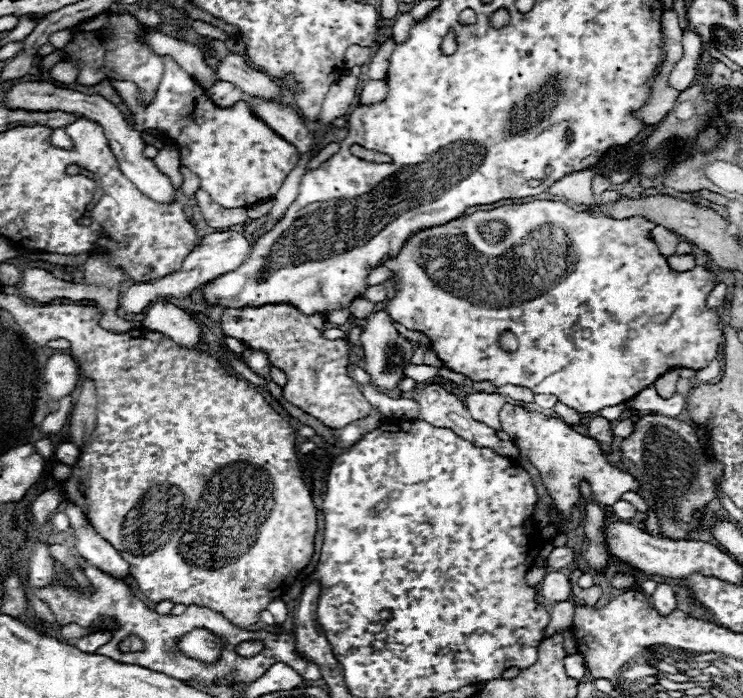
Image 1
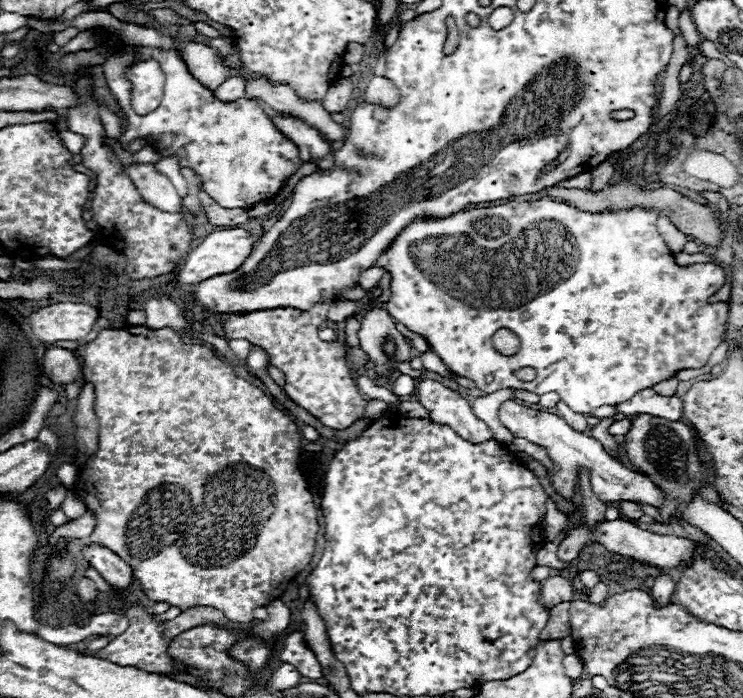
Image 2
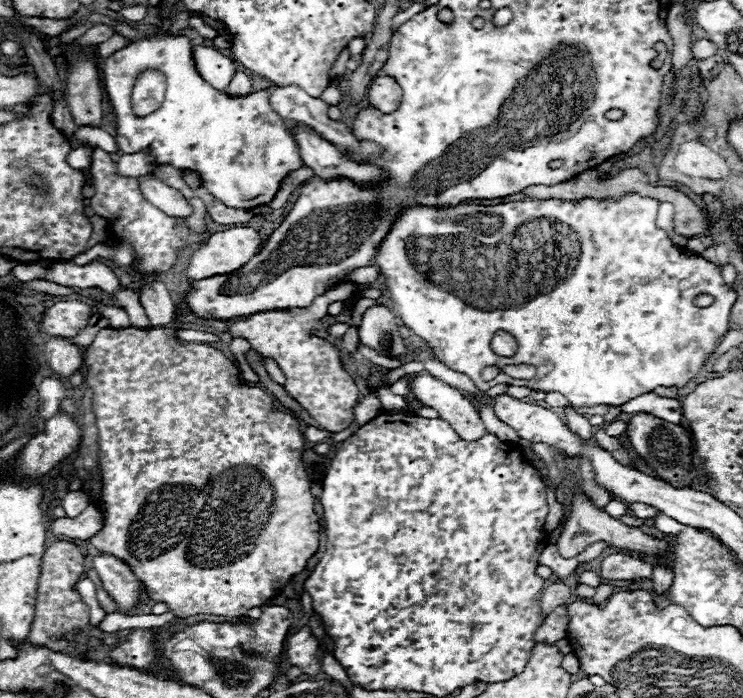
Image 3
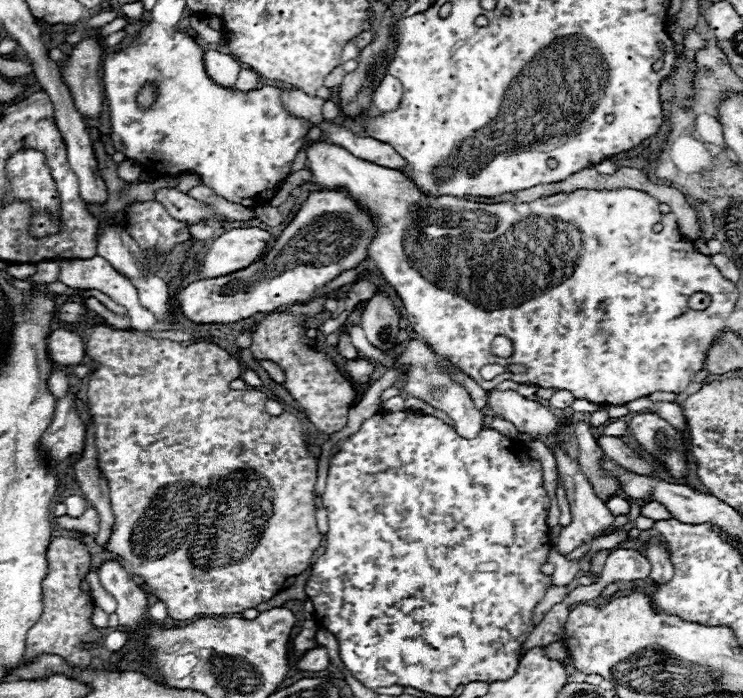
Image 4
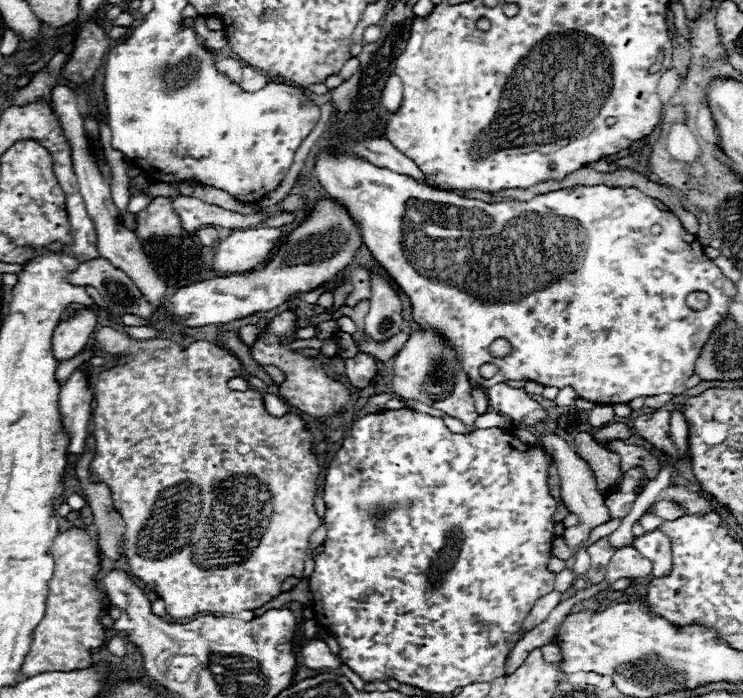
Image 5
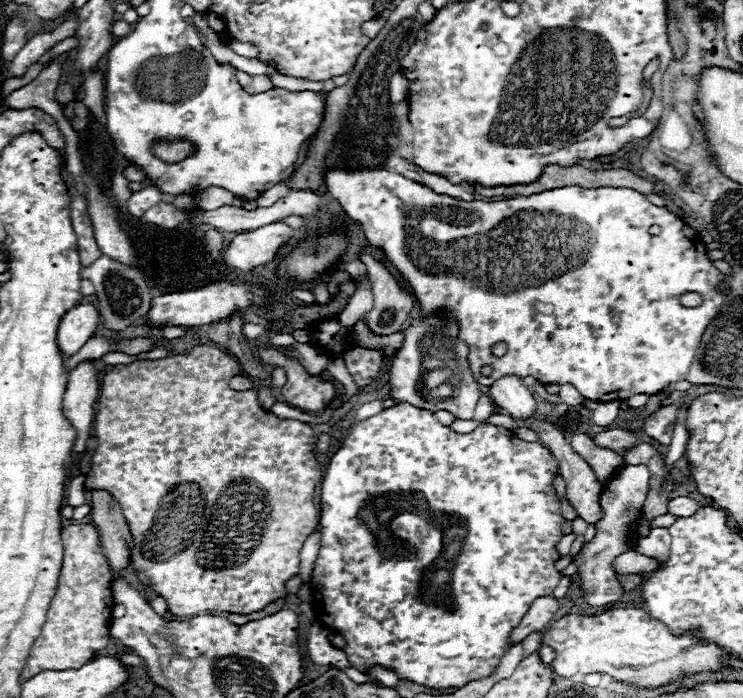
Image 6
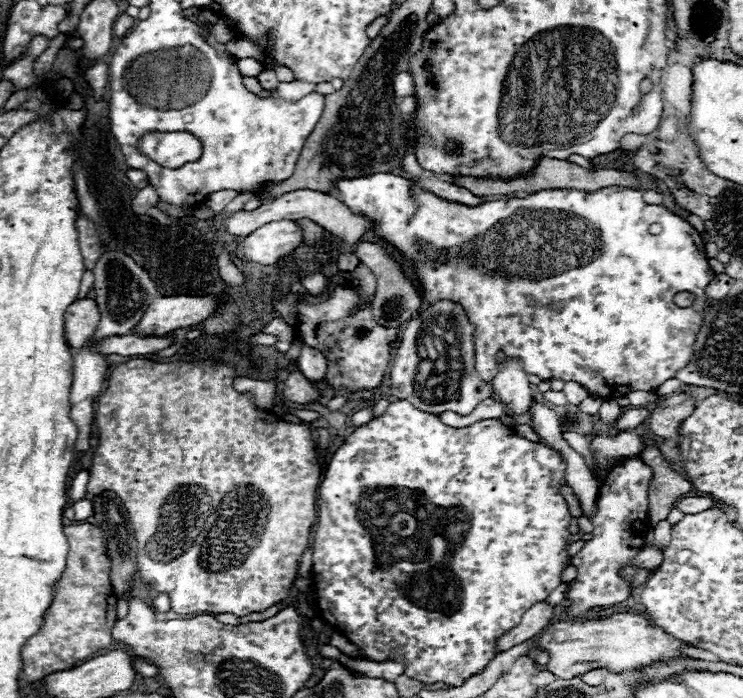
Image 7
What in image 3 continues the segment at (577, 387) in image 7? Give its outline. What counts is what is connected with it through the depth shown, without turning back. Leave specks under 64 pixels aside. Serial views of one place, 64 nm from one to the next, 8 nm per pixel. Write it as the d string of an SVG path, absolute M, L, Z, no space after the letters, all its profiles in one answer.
M548 392L544 402L546 402L550 408L564 408L564 406L570 406L568 398L566 398L564 394L560 394L560 392Z

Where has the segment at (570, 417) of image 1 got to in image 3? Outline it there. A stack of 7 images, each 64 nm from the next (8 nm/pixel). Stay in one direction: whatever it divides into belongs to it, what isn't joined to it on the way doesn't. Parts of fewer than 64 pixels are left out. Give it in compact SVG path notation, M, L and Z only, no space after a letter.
M566 408L566 414L568 414L570 430L576 432L584 442L590 442L590 440L592 440L592 426L590 426L590 422L588 422L582 414L576 414L576 412L570 410L570 408Z

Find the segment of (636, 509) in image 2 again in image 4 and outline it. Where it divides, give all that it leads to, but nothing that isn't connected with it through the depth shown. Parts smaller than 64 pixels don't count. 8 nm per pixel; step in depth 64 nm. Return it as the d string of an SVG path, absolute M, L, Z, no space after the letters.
M650 502L648 506L644 506L642 516L648 516L652 520L670 520L672 518L668 508L664 504L660 504L660 502Z

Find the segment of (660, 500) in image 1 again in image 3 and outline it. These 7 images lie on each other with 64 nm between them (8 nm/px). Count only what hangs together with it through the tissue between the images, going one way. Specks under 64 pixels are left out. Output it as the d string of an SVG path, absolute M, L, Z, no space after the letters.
M640 414L640 416L632 416L632 420L628 422L628 438L632 448L640 454L640 458L658 474L660 480L678 486L678 488L686 488L692 482L692 446L690 446L690 438L684 426L676 426L676 424L668 424L666 420L660 420L652 414Z

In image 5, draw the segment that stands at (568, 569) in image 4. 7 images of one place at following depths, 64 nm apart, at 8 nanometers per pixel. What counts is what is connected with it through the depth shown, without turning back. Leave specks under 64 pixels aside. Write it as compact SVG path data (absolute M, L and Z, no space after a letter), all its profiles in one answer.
M562 570L558 576L556 576L556 590L558 592L566 592L574 582L574 574L572 570Z

